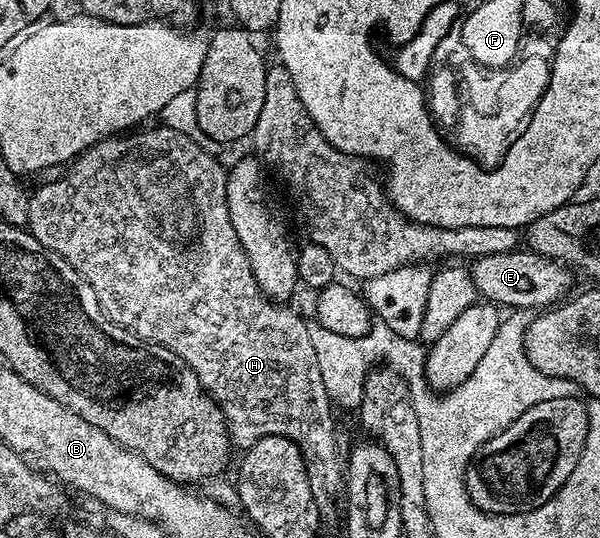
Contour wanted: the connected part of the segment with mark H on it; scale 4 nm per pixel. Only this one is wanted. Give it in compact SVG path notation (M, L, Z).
M157 126L157 128L151 128L148 132L135 132L132 131L130 134L123 135L113 135L107 137L105 140L99 141L99 143L88 148L82 156L78 157L66 169L67 173L64 174L60 180L51 180L48 184L43 184L40 186L36 192L32 191L30 193L27 202L27 222L26 227L29 229L30 234L33 238L37 238L37 242L41 242L41 246L45 246L49 250L53 250L61 258L65 258L65 262L69 262L69 266L73 266L73 270L77 270L77 274L81 274L85 278L85 282L89 282L89 286L93 286L93 294L97 294L97 302L101 302L101 310L105 310L105 314L115 323L120 324L122 328L127 328L133 334L140 336L142 340L148 340L150 344L160 344L165 346L169 350L173 350L173 354L177 354L181 359L189 365L192 370L199 376L200 382L203 383L204 388L210 392L213 399L218 400L222 409L224 416L227 417L227 423L229 425L229 431L233 437L234 443L236 445L240 444L240 449L246 450L251 447L255 441L260 440L262 436L284 436L289 438L295 443L301 450L303 455L303 461L305 462L305 474L309 474L309 490L313 490L313 502L317 502L317 510L319 511L320 521L327 522L335 516L335 499L340 499L341 493L345 488L345 464L341 459L339 460L339 440L335 437L335 420L331 417L331 411L333 411L333 405L329 394L325 390L325 382L321 382L321 370L317 366L317 350L313 350L313 341L309 338L309 324L308 321L303 321L293 309L287 308L286 303L276 302L270 300L267 296L264 296L262 292L259 291L257 286L257 278L253 278L253 270L249 266L249 258L245 254L245 250L241 246L241 242L237 238L237 230L233 230L233 222L229 218L229 206L227 205L227 174L228 169L226 167L222 168L218 164L216 157L206 152L201 146L195 141L191 141L183 133L179 133L177 130L169 129L164 126Z

